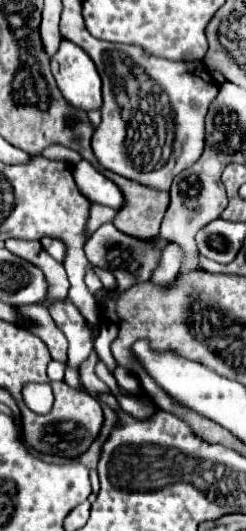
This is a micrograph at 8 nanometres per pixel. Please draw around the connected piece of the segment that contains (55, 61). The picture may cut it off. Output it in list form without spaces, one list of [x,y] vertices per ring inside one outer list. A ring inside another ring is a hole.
[[[62,39],[60,49],[50,57],[50,69],[64,99],[82,111],[102,107],[102,81],[92,59],[72,41]]]

